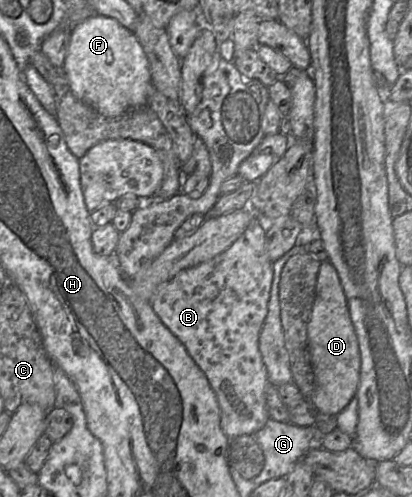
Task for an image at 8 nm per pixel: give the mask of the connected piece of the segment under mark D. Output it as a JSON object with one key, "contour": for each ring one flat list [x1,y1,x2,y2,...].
{"contour":[[322,261,316,297,307,327,311,361,315,372,312,404,319,414,338,415,356,395,360,383,361,357,347,299,335,267]]}

